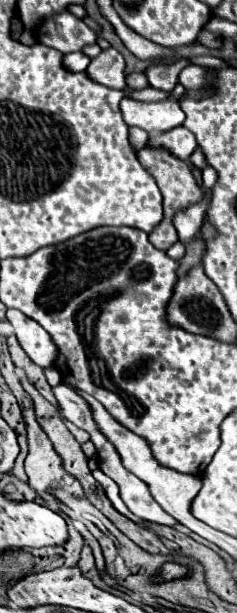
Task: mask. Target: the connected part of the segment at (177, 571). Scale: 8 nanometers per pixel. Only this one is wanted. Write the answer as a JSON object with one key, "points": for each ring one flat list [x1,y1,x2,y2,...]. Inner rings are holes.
{"points":[[165,563,163,569,161,569,161,575,159,579,177,579,177,577,185,577,187,575,187,569,177,565,177,563]]}

